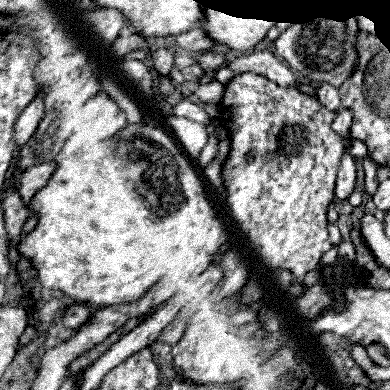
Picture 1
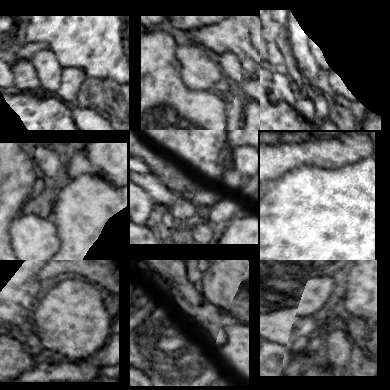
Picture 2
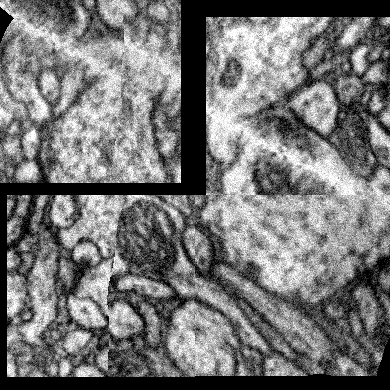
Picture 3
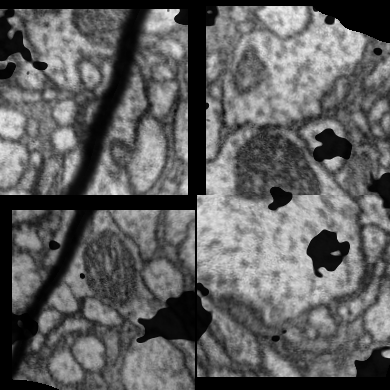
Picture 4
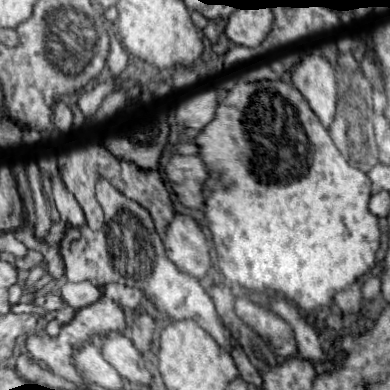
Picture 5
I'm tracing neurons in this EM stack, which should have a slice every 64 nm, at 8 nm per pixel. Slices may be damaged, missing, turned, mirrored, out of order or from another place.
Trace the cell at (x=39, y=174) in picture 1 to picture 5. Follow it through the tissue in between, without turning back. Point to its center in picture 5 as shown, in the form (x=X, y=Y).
(x=385, y=180)

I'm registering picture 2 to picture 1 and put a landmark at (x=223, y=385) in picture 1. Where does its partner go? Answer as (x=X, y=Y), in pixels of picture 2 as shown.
(x=47, y=286)

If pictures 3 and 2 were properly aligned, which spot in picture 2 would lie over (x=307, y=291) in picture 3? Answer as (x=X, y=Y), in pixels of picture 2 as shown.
(x=286, y=193)

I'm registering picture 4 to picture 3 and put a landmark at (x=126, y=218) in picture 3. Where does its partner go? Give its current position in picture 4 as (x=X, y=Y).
(x=93, y=247)

